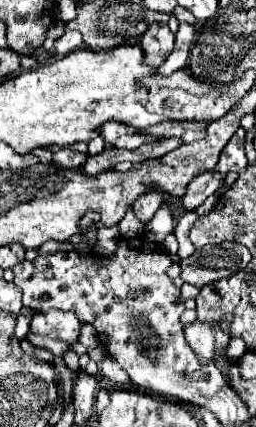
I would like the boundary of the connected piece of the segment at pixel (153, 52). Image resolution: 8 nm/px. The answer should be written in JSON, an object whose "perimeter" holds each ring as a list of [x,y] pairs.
{"perimeter":[[[150,26],[146,30],[146,34],[142,34],[140,38],[140,46],[142,46],[142,52],[144,52],[144,58],[146,58],[146,66],[160,66],[170,50],[174,48],[174,34],[170,32],[168,26]]]}

